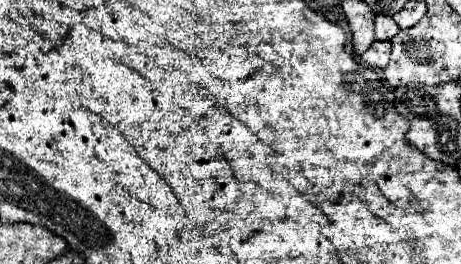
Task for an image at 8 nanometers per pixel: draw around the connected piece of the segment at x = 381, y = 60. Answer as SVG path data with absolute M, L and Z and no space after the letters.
M375 40L371 48L361 54L361 62L373 70L383 70L389 62L389 54L391 54L391 42Z

